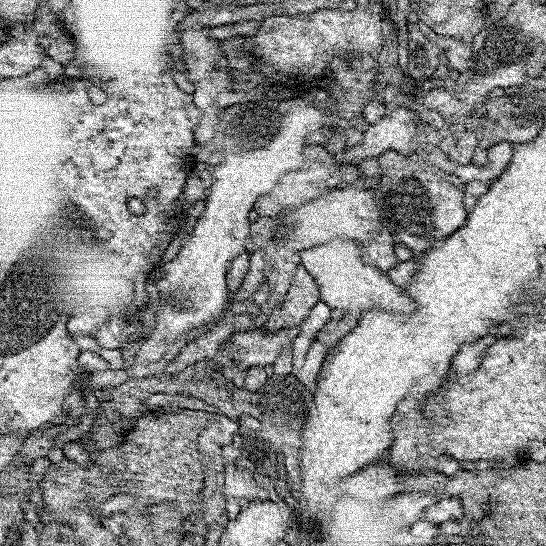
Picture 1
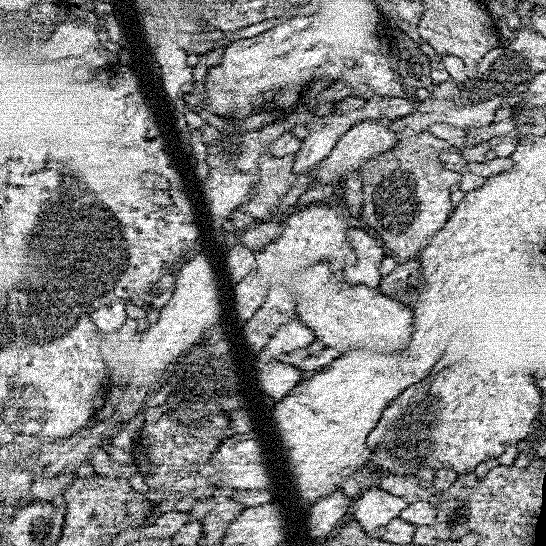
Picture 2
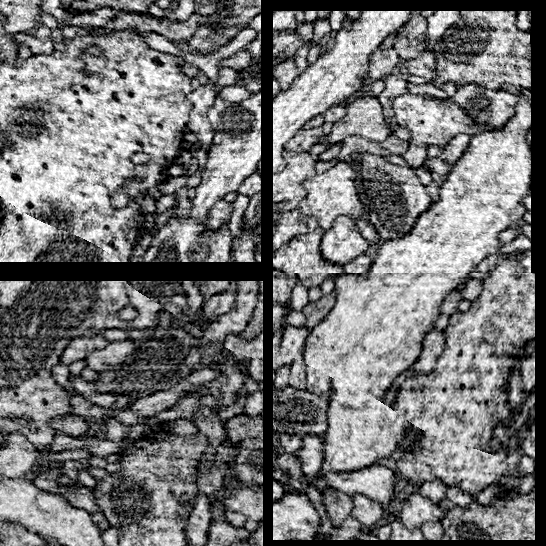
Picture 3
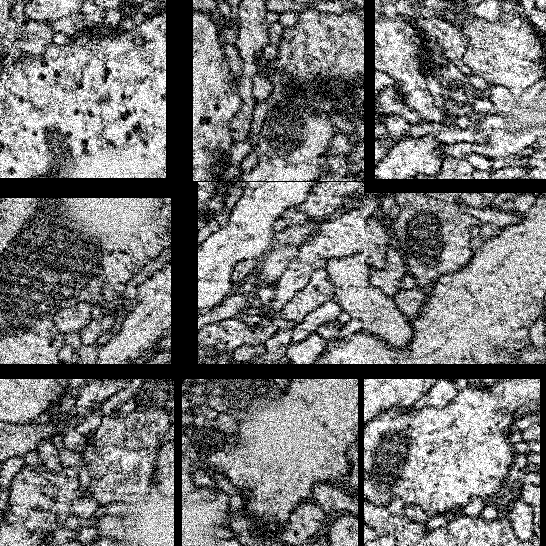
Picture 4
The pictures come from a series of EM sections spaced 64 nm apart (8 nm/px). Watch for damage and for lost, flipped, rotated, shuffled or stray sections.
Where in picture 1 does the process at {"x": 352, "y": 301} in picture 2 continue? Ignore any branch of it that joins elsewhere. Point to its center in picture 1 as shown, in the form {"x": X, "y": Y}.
{"x": 348, "y": 282}

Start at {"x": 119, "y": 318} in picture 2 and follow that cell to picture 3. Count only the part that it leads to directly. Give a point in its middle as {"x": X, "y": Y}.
{"x": 79, "y": 347}

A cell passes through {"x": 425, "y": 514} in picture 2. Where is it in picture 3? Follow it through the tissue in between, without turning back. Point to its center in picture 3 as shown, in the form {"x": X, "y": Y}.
{"x": 433, "y": 532}

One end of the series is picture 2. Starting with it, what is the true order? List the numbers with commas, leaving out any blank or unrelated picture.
2, 4, 1, 3

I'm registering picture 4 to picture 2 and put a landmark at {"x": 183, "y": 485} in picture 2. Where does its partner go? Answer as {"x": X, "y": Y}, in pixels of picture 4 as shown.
{"x": 127, "y": 488}

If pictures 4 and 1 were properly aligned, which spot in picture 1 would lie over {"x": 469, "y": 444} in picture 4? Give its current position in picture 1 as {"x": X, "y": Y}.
{"x": 518, "y": 394}

